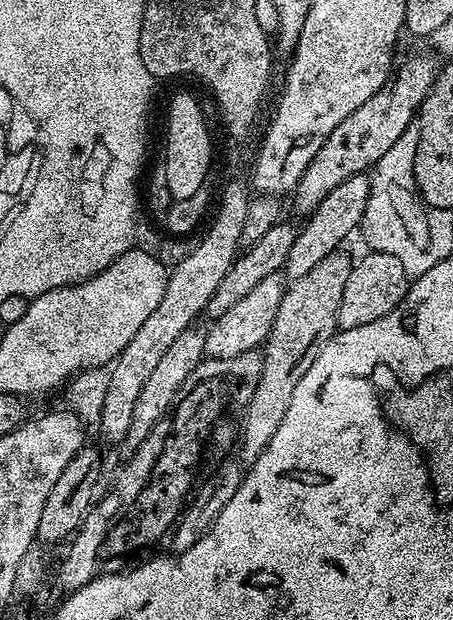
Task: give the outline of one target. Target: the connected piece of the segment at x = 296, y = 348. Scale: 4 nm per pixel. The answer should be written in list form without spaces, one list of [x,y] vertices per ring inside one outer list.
[[[361,228],[348,231],[336,251],[326,255],[307,275],[287,284],[273,321],[273,329],[264,342],[261,377],[253,386],[244,429],[240,431],[240,449],[242,445],[242,453],[247,462],[254,461],[271,442],[276,428],[287,414],[296,384],[300,383],[304,371],[309,369],[319,351],[337,332],[344,286],[354,270],[354,262],[369,251]]]

